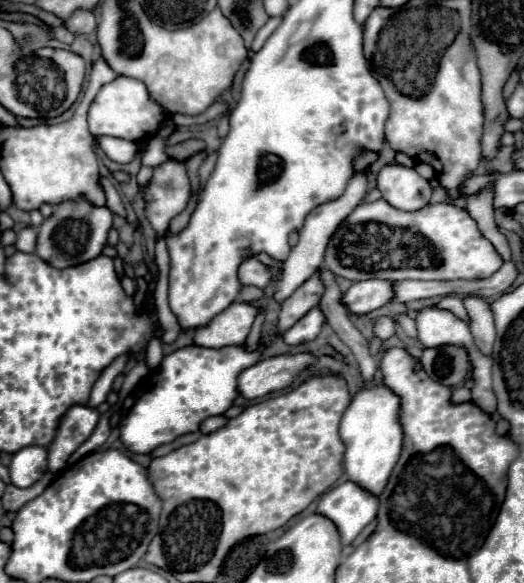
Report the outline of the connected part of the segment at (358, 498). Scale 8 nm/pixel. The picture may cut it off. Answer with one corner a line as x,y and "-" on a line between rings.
345,481
321,497
317,513
329,517
337,525
343,545
351,545
363,527
375,519
377,507
379,499
375,495
353,481

